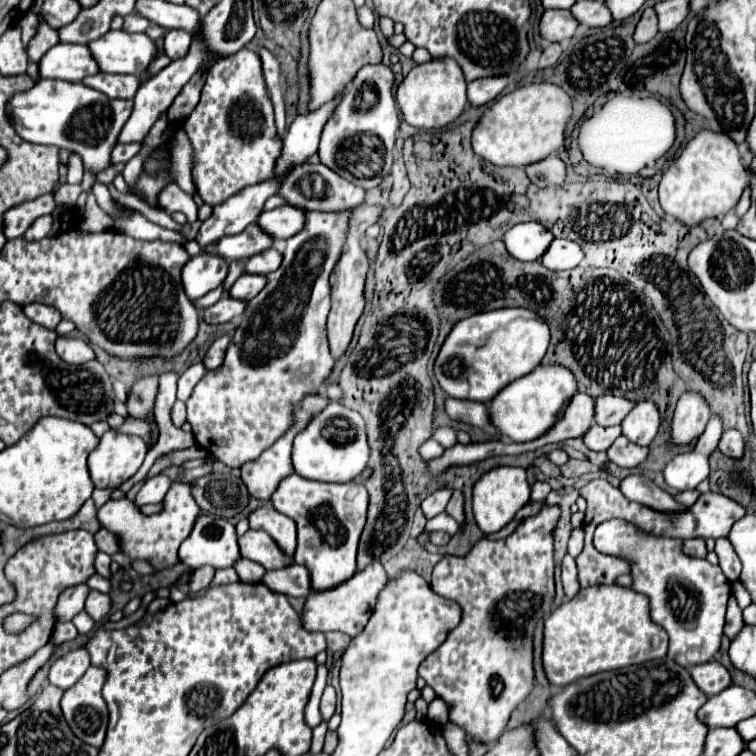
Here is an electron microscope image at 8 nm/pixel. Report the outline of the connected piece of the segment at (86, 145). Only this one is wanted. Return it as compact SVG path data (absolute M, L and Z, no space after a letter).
M40 79L30 91L14 95L8 103L8 115L16 133L42 145L56 145L58 149L74 151L82 157L84 167L98 173L110 165L110 151L116 145L118 131L132 113L132 101L108 99L100 91L82 83Z

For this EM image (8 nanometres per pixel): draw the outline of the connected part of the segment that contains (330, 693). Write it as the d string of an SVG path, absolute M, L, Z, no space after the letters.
M328 683L324 693L322 693L322 701L320 701L320 713L322 713L322 719L324 721L330 721L330 717L334 715L334 709L336 709L336 691L334 687Z

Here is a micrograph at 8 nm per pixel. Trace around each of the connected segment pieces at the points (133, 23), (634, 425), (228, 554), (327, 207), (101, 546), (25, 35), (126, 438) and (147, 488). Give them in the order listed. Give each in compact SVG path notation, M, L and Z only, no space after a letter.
M126 15L124 17L124 25L122 25L122 29L124 31L128 31L128 33L132 33L132 31L146 31L146 27L150 25L150 21L148 19L144 19L142 15Z
M650 399L638 401L636 407L622 421L622 435L636 445L650 445L660 427L658 405Z
M198 515L190 535L178 549L178 559L188 567L232 567L240 557L234 525L222 517Z
M302 163L302 165L290 167L288 173L280 179L280 189L276 195L286 199L290 205L304 207L308 211L342 211L342 209L352 209L364 203L362 187L352 185L350 181L342 179L322 163L316 163L316 165Z
M100 529L100 531L94 535L94 541L96 541L98 551L102 551L102 553L114 555L114 553L118 553L120 550L118 537L106 529Z
M28 11L22 19L20 19L20 27L22 27L22 43L28 45L28 41L36 35L38 31L38 15L34 11Z
M106 431L88 457L90 477L98 489L116 489L144 463L146 445L140 437Z
M156 475L156 479L150 479L142 485L142 489L136 495L136 505L144 505L144 503L160 503L170 487L170 477L166 475Z

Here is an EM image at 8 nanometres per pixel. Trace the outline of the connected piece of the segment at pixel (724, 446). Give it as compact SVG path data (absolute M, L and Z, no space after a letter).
M726 429L722 433L722 439L720 439L720 445L718 449L724 453L724 455L730 455L730 457L738 457L744 453L744 437L740 431L736 429Z

